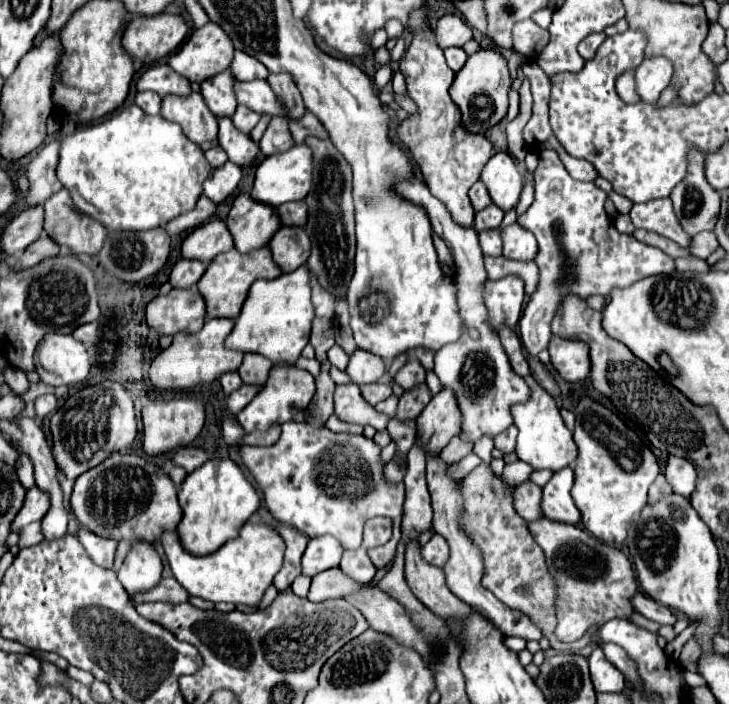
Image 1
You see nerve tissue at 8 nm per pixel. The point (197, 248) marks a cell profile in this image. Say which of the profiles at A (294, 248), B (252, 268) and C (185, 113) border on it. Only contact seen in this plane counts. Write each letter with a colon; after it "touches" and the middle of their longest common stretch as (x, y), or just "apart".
A: apart
B: touches (218, 254)
C: apart

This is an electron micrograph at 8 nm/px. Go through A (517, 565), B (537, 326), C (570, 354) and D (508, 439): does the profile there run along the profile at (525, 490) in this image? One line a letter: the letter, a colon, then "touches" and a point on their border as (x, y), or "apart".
A: touches (515, 509)
B: apart
C: apart
D: apart

